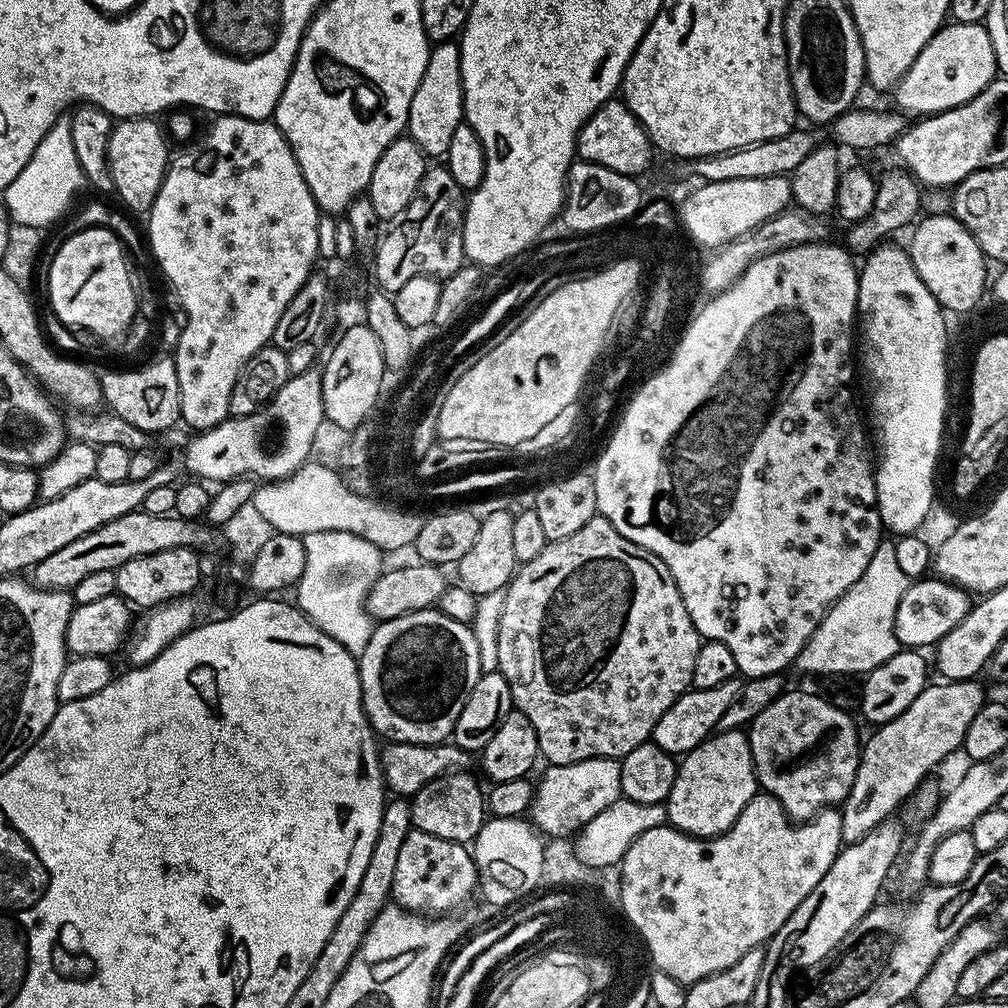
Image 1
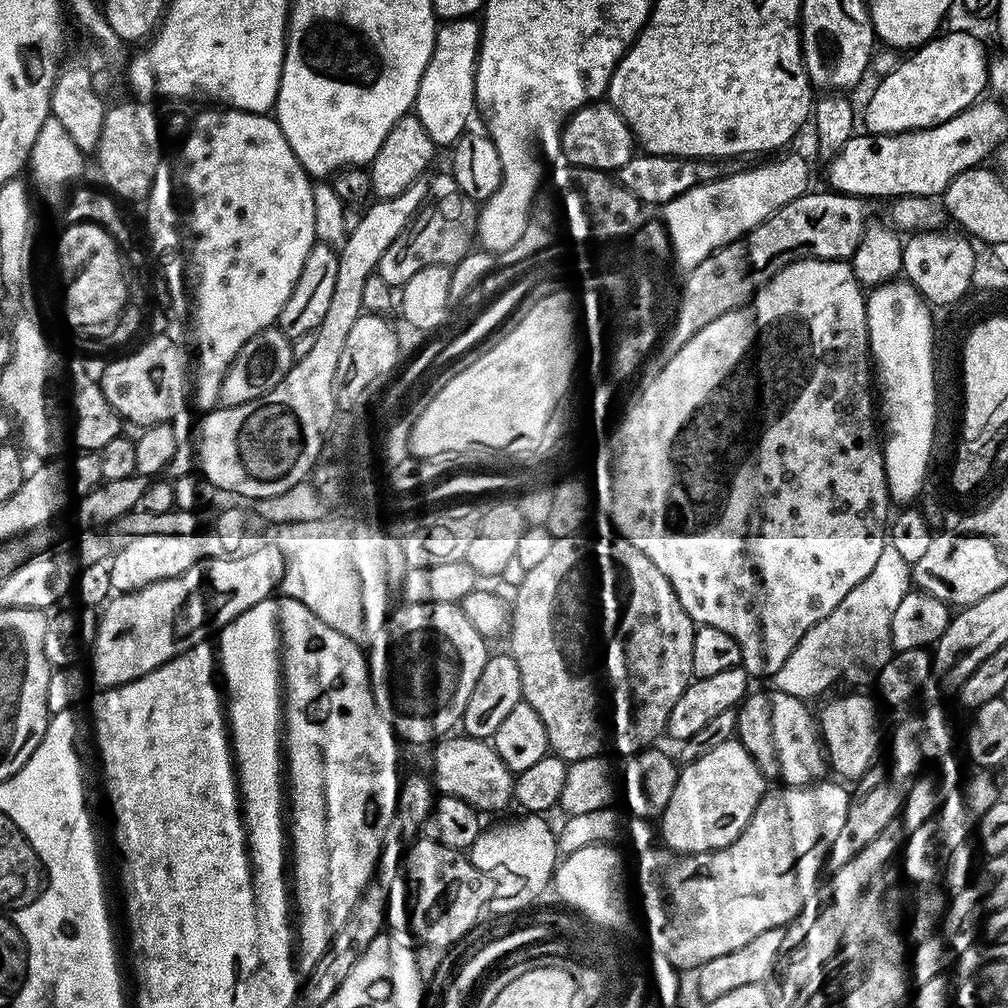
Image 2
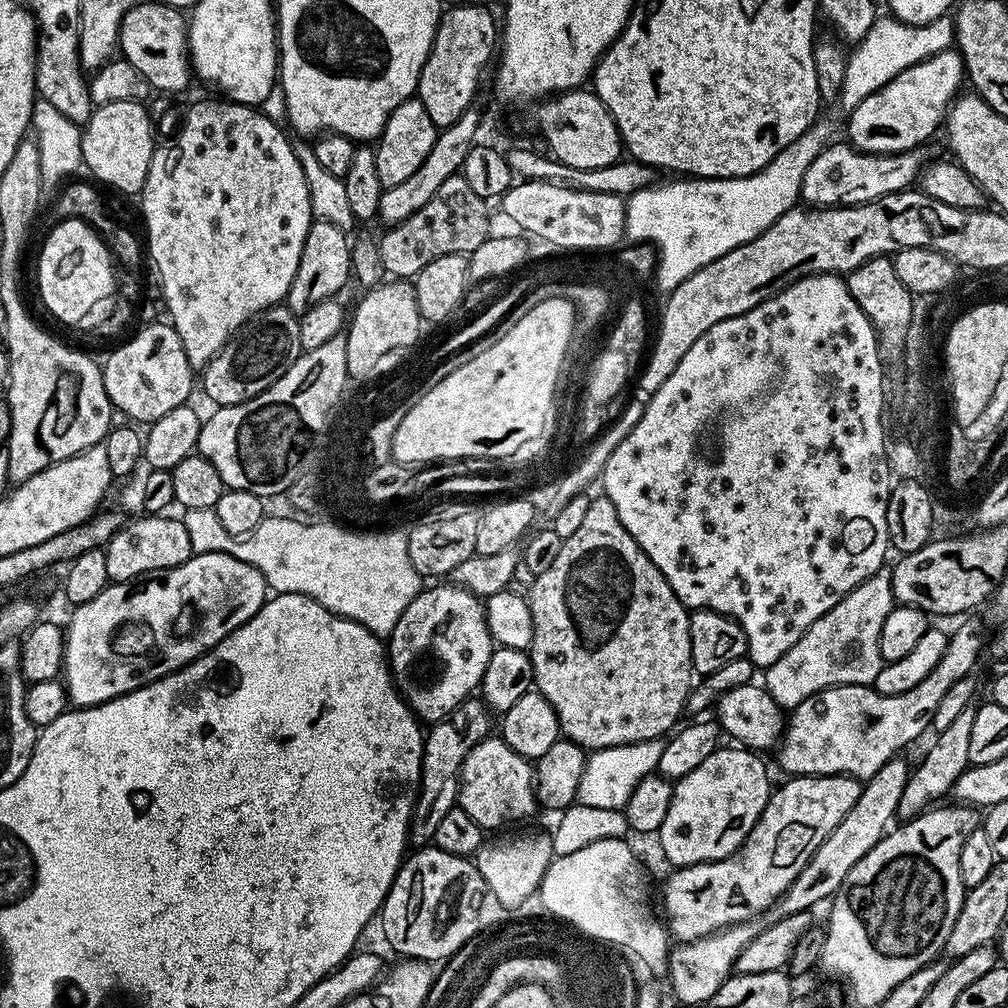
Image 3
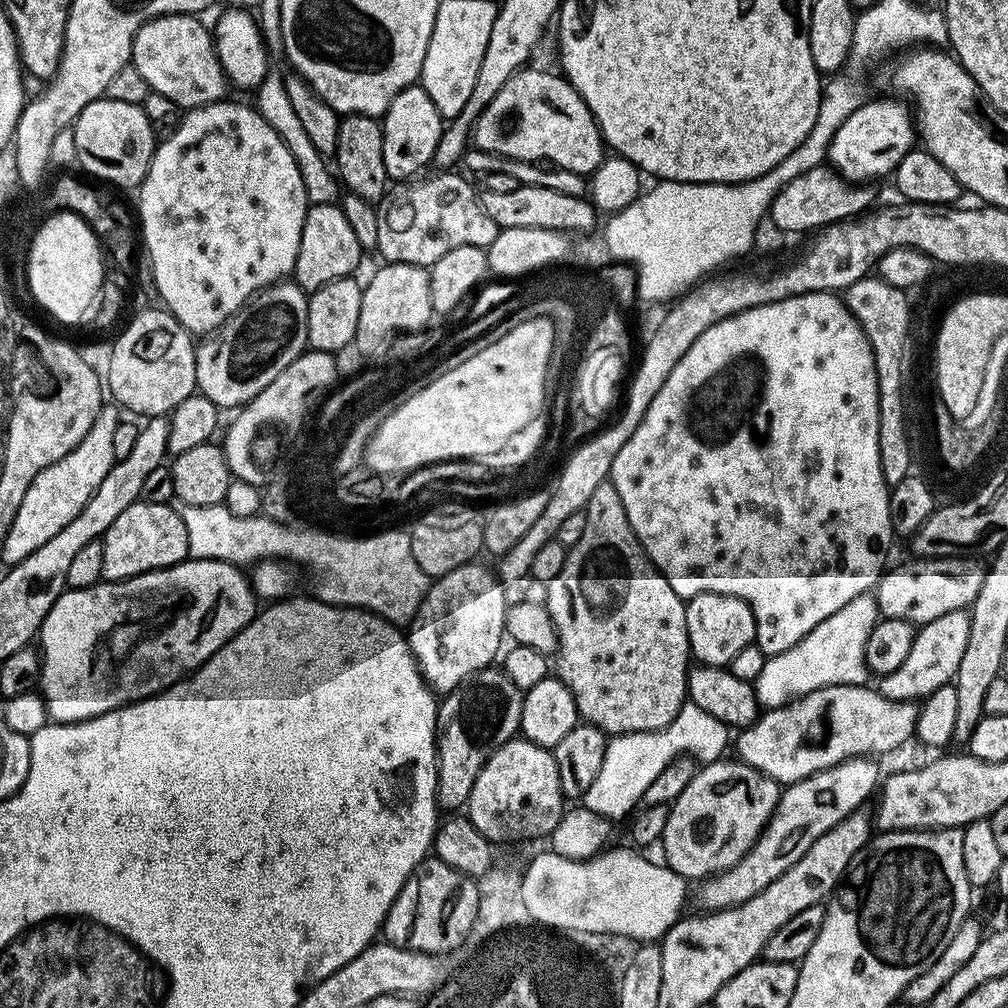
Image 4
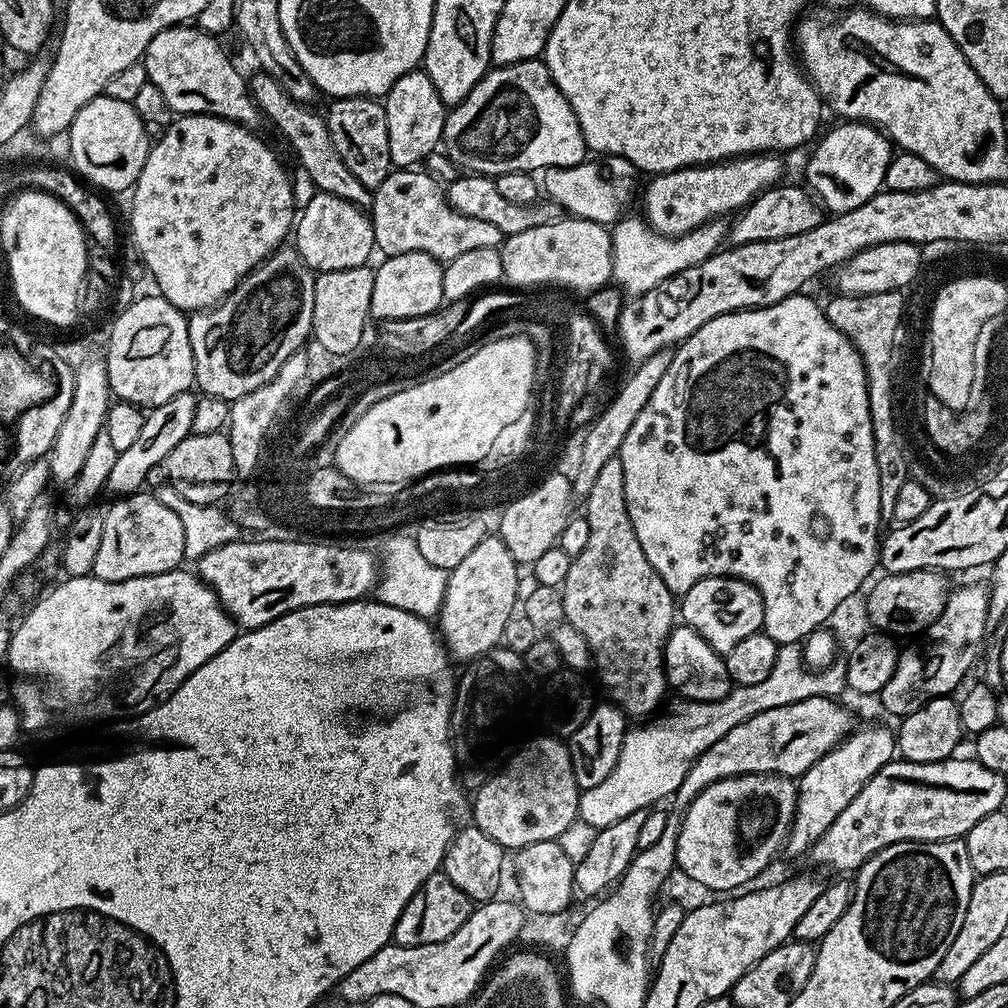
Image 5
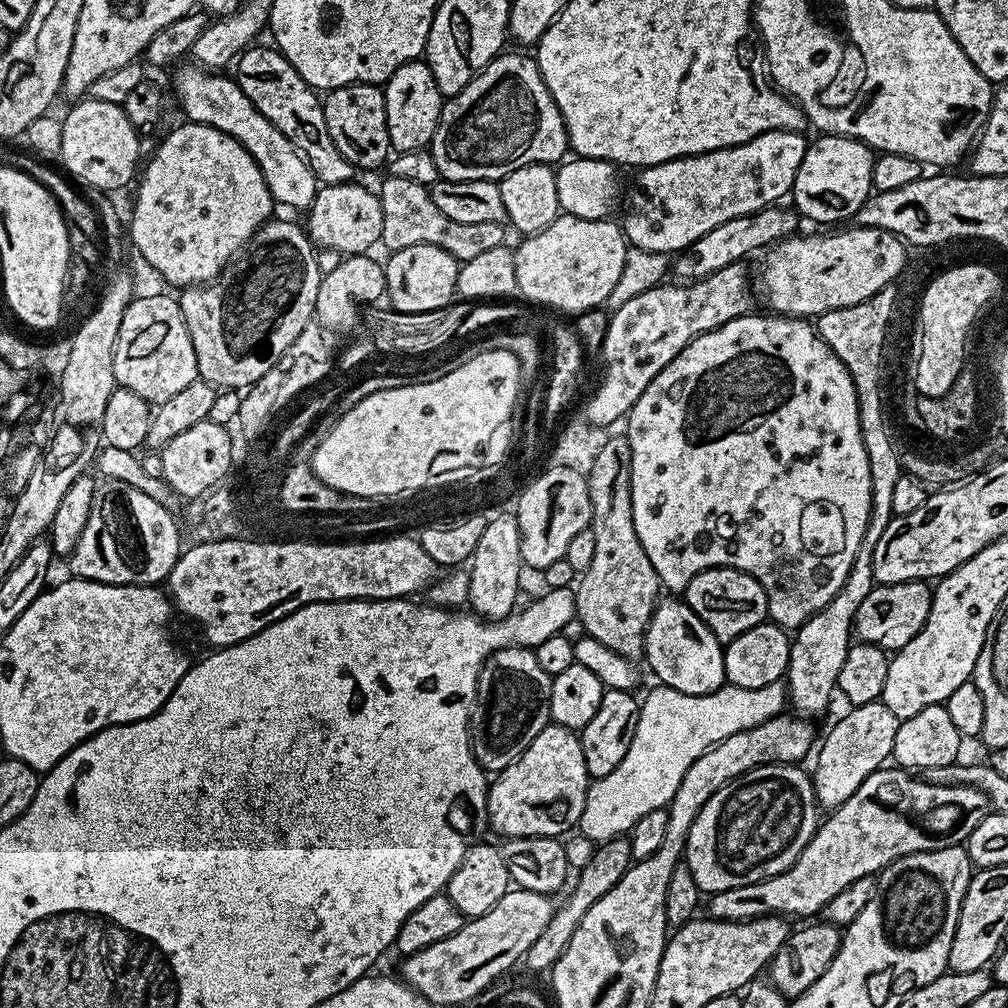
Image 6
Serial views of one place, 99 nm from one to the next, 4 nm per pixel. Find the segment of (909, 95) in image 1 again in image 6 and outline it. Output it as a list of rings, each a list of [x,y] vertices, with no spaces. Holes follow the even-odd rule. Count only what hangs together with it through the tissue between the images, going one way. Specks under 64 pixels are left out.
[[[820,134],[817,137],[816,141],[813,139],[809,143],[802,158],[802,166],[798,166],[790,200],[796,203],[795,211],[803,219],[805,216],[816,224],[836,226],[841,222],[851,221],[858,209],[873,195],[872,171],[876,156],[867,144],[849,136]]]

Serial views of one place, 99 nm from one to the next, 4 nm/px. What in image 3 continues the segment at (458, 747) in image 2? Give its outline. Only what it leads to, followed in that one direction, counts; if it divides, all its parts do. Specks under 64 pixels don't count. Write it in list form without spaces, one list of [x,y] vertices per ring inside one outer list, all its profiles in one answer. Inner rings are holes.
[[[489,734],[466,754],[462,762],[458,806],[485,830],[526,819],[538,808],[533,761],[522,754],[514,754],[499,735]]]

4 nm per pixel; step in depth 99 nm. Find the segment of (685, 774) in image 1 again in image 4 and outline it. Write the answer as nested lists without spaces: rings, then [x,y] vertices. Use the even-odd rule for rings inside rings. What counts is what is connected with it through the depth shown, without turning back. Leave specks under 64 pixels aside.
[[[728,759],[703,765],[668,809],[662,860],[692,882],[733,868],[755,846],[780,801],[782,788],[775,780],[739,759]]]

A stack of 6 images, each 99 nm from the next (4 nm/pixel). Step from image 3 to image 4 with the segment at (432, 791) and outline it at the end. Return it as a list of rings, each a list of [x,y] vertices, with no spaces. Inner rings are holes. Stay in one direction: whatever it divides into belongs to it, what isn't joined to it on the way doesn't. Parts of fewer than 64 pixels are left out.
[[[489,666],[463,680],[439,701],[436,713],[436,803],[445,813],[456,814],[467,805],[474,778],[488,759],[508,740],[517,739],[524,692],[503,670]]]

